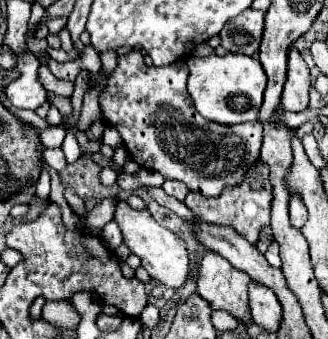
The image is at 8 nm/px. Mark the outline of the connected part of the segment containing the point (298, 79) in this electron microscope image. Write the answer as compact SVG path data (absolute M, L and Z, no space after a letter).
M296 48L290 50L288 58L288 80L284 84L284 94L282 94L282 106L288 112L302 112L308 106L308 94L310 94L310 72L302 56L298 54Z

